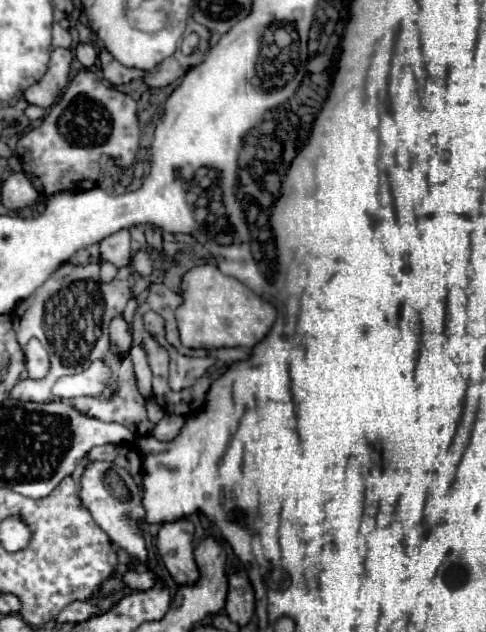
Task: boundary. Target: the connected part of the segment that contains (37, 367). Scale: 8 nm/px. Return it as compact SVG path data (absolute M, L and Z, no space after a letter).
M32 339L26 347L26 369L28 369L28 377L30 379L42 379L48 373L48 353L44 351L44 347L40 345L40 341Z

